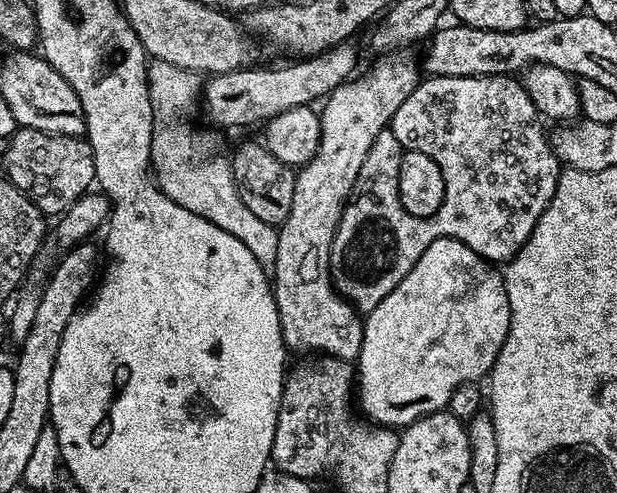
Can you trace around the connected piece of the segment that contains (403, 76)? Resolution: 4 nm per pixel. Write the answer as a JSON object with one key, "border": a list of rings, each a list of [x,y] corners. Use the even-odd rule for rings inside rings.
{"border":[[[386,52],[374,62],[374,67],[367,74],[359,73],[349,82],[340,84],[321,103],[320,140],[318,151],[310,162],[305,162],[294,176],[294,191],[292,192],[292,208],[288,212],[288,220],[284,220],[277,227],[278,243],[276,244],[276,264],[272,271],[272,289],[282,342],[287,351],[315,350],[318,356],[332,358],[357,359],[362,343],[363,319],[359,311],[355,310],[330,281],[330,253],[332,240],[336,236],[336,228],[342,219],[346,207],[346,199],[350,197],[352,188],[356,184],[356,176],[360,173],[360,164],[364,164],[364,156],[372,148],[376,136],[389,127],[392,116],[396,116],[396,108],[412,96],[420,81],[420,66],[410,62],[406,52]]]}

